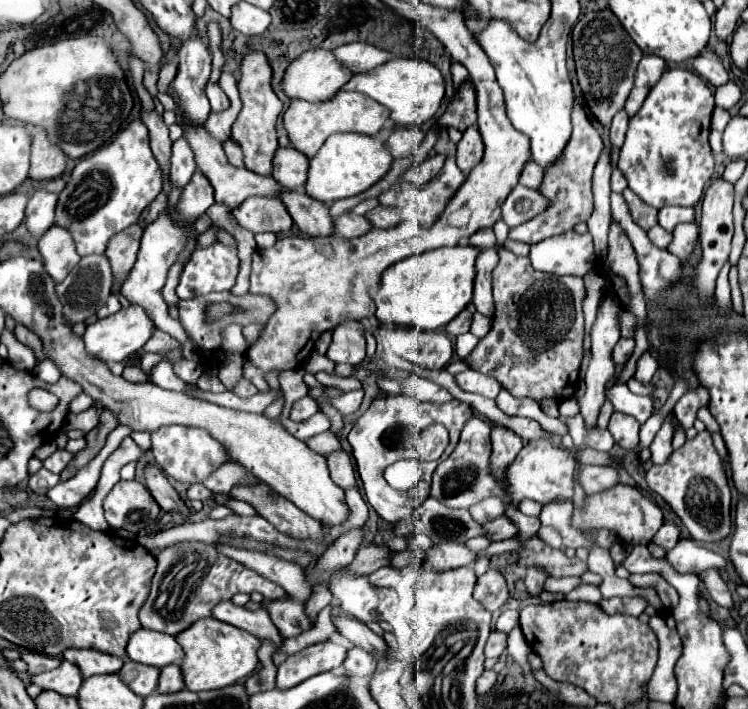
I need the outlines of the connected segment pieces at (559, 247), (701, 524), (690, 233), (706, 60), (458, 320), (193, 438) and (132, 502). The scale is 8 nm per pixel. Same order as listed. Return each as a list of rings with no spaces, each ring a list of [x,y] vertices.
[[[565,232],[531,244],[529,260],[535,270],[551,274],[567,272],[573,276],[583,276],[599,262],[595,260],[591,234],[577,232]]]
[[[699,432],[675,450],[667,464],[651,466],[647,470],[647,486],[657,492],[681,518],[689,536],[697,542],[721,542],[731,534],[731,490],[709,432]]]
[[[679,224],[673,230],[673,242],[669,244],[669,252],[681,260],[689,260],[697,246],[697,224]]]
[[[707,52],[707,54],[699,56],[699,58],[695,58],[695,60],[691,62],[691,66],[693,66],[693,70],[695,70],[701,78],[705,78],[707,82],[711,82],[713,86],[723,86],[723,84],[729,82],[729,74],[725,72],[725,68],[723,68],[723,64],[717,60],[717,56],[711,54],[711,52]]]
[[[463,310],[459,316],[455,316],[455,320],[451,320],[451,324],[447,324],[445,330],[449,336],[459,336],[459,334],[469,332],[471,322],[473,322],[473,314],[469,310]]]
[[[163,426],[155,430],[151,434],[151,454],[167,476],[189,486],[203,482],[211,472],[229,460],[229,450],[217,438],[203,428],[191,426]]]
[[[137,480],[117,482],[103,500],[103,510],[111,528],[125,528],[133,534],[153,526],[161,512],[147,486]]]

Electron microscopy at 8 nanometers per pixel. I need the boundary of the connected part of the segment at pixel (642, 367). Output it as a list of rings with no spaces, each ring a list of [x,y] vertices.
[[[643,354],[639,358],[639,378],[649,378],[651,382],[655,370],[657,370],[657,360],[651,354]]]

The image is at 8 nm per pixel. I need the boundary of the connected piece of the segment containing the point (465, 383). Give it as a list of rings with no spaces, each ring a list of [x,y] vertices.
[[[465,370],[465,372],[457,374],[455,380],[465,392],[475,392],[475,394],[481,394],[485,398],[495,398],[501,390],[501,384],[495,378],[485,376],[477,370]]]

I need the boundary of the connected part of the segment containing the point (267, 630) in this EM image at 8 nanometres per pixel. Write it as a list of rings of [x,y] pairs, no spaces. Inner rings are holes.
[[[221,602],[221,604],[215,606],[213,616],[221,622],[227,622],[227,624],[239,628],[239,630],[245,630],[245,632],[253,634],[261,642],[269,640],[275,646],[281,646],[281,642],[283,642],[283,636],[279,634],[279,630],[271,622],[267,608],[247,610],[243,606],[235,606],[233,602]]]

